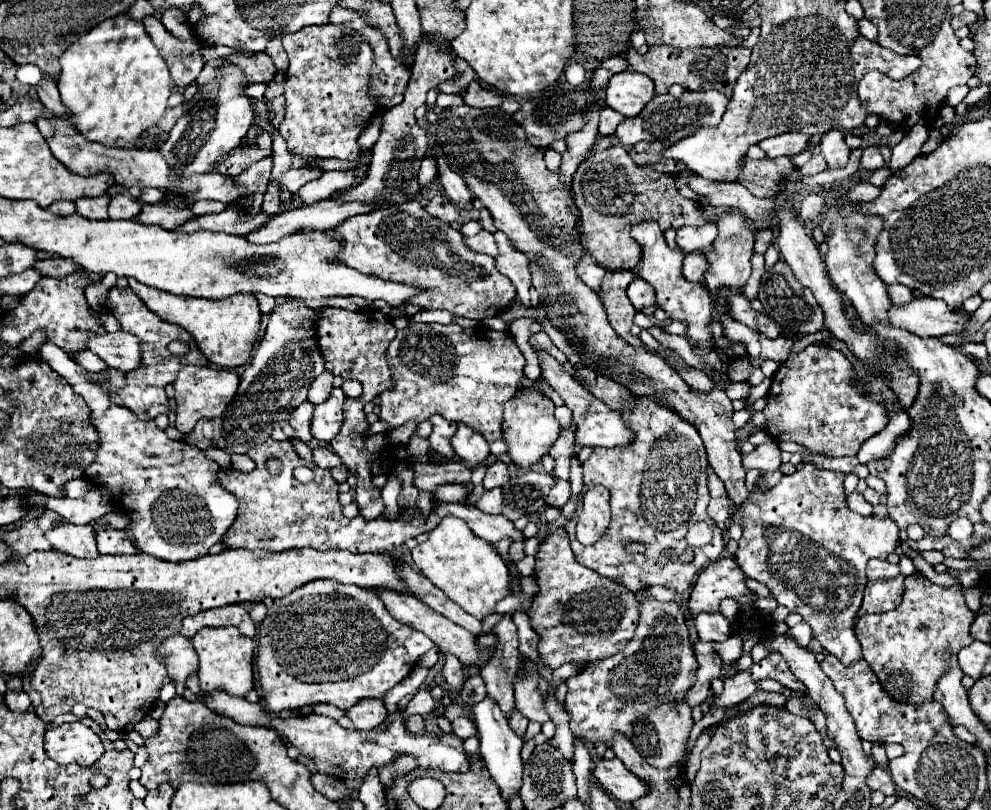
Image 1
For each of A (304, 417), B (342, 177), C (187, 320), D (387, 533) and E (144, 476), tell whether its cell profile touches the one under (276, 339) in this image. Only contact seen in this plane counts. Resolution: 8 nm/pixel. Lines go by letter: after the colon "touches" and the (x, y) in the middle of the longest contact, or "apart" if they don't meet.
A: touches (294, 409)
B: apart
C: touches (251, 357)
D: touches (256, 445)
E: touches (192, 445)

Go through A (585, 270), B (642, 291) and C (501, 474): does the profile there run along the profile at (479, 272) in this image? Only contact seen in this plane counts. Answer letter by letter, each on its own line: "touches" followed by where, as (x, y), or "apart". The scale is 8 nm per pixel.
A: apart
B: apart
C: apart

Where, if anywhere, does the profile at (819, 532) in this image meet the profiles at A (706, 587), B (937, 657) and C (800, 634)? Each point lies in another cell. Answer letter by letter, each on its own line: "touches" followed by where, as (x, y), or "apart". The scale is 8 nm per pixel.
A: touches (739, 566)
B: touches (857, 638)
C: touches (809, 625)

